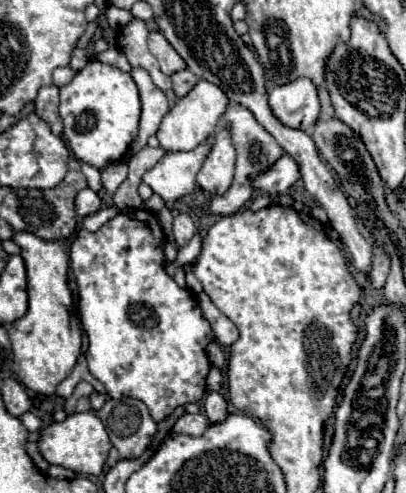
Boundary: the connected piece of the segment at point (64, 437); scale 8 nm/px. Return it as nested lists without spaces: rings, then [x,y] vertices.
[[[74,413],[62,423],[52,423],[40,433],[38,451],[50,465],[72,469],[74,473],[102,473],[110,449],[108,433],[94,413]]]

